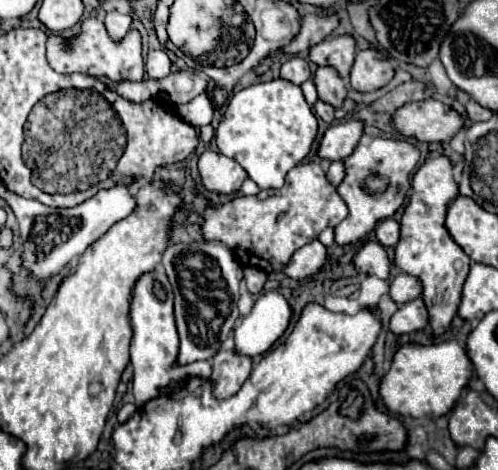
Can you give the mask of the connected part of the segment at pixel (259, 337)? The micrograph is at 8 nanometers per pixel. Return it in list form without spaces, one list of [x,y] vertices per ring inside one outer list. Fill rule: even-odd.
[[[265,292],[257,298],[251,314],[235,328],[235,350],[247,356],[267,352],[287,330],[293,310],[279,292]]]

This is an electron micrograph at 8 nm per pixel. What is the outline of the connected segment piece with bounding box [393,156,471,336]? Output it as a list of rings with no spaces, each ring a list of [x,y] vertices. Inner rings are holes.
[[[445,156],[429,158],[411,180],[411,196],[401,216],[401,238],[395,246],[395,266],[421,280],[423,300],[429,312],[429,328],[433,336],[441,336],[451,328],[461,302],[461,288],[469,274],[471,260],[455,244],[445,228],[445,212],[449,204],[459,196],[457,184],[451,176],[451,162]]]

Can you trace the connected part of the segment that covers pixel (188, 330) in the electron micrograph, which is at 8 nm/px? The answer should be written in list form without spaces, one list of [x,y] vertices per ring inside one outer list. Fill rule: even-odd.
[[[217,242],[169,244],[163,252],[161,264],[175,292],[175,322],[179,332],[177,364],[185,366],[197,360],[213,358],[239,318],[237,300],[243,266],[237,262],[237,256],[229,252],[229,248]]]

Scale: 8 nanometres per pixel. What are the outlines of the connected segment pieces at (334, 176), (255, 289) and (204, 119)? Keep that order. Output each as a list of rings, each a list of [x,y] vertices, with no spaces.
[[[341,160],[331,162],[331,166],[329,166],[329,170],[327,170],[327,180],[337,186],[337,184],[341,184],[343,178],[345,178],[345,166],[343,166],[343,162],[341,162]]]
[[[247,266],[245,268],[245,280],[247,280],[249,292],[259,294],[267,282],[267,272],[261,272],[261,268],[257,268],[257,266]]]
[[[199,94],[199,96],[193,98],[191,102],[179,106],[181,118],[183,118],[185,122],[193,124],[195,128],[201,128],[201,126],[211,124],[213,112],[215,112],[215,108],[213,108],[213,102],[209,100],[207,94]]]

